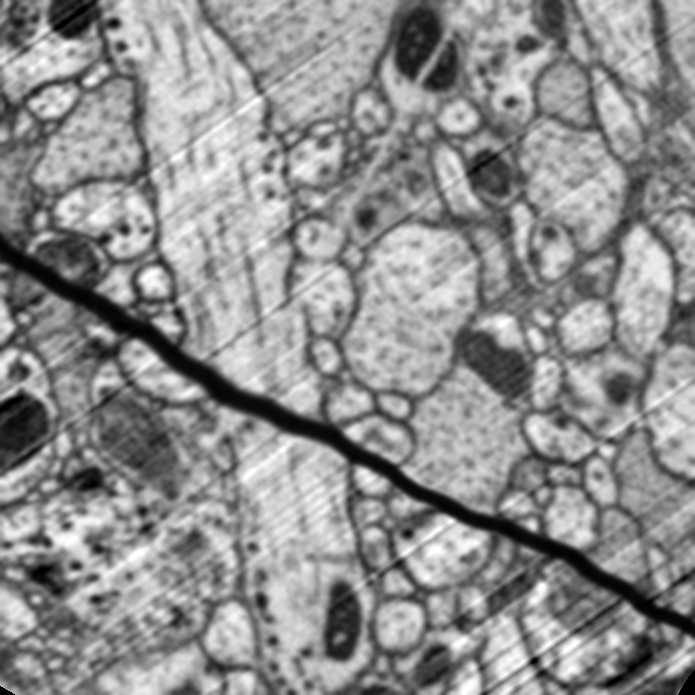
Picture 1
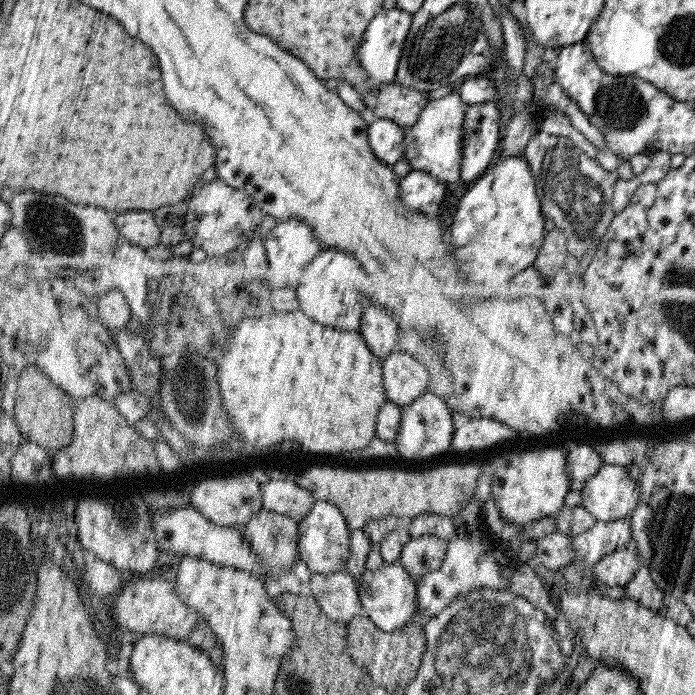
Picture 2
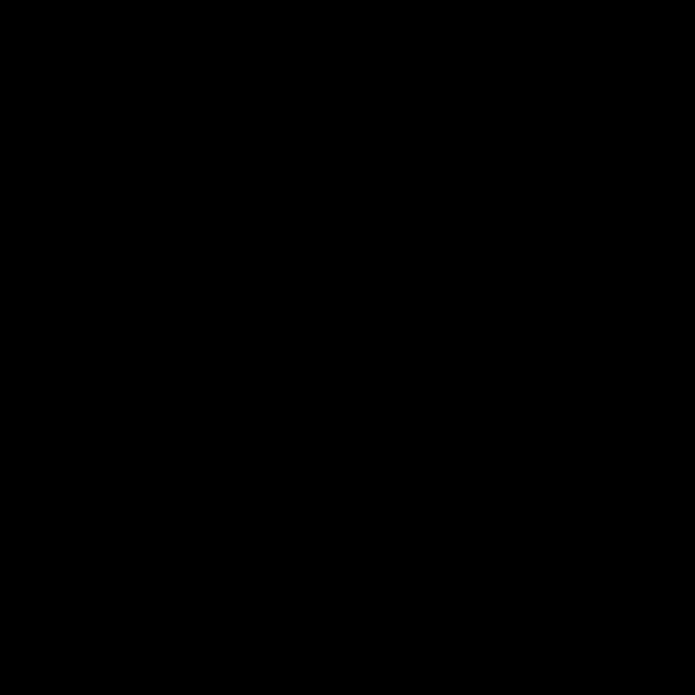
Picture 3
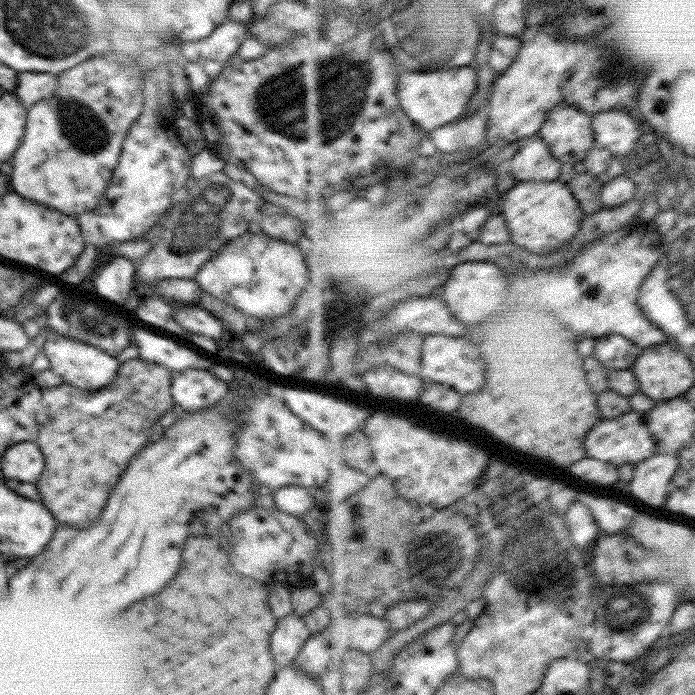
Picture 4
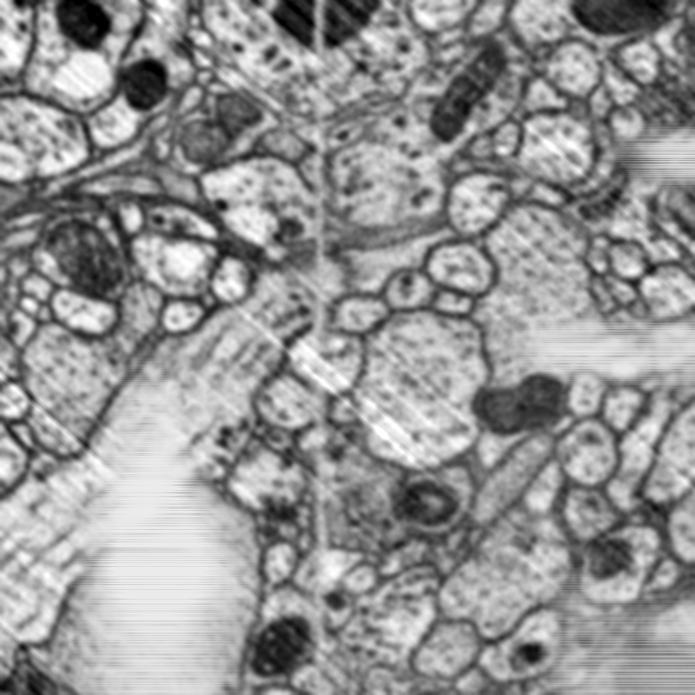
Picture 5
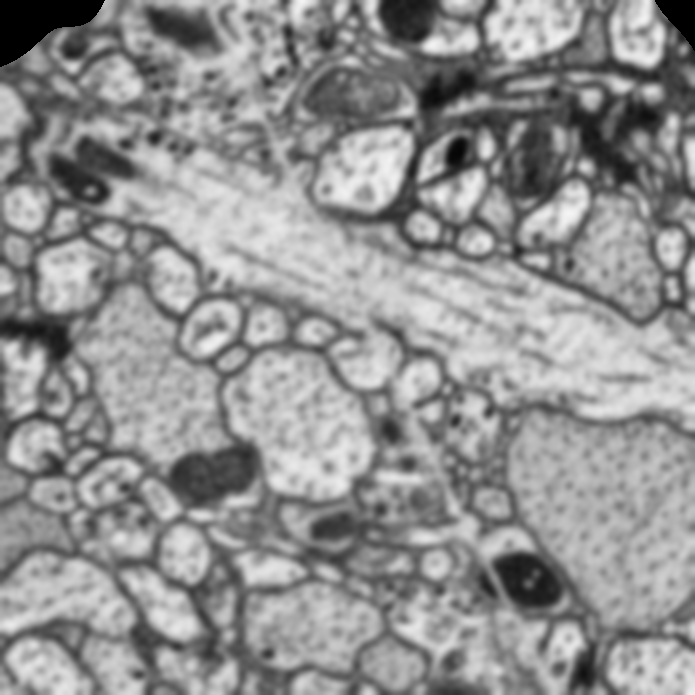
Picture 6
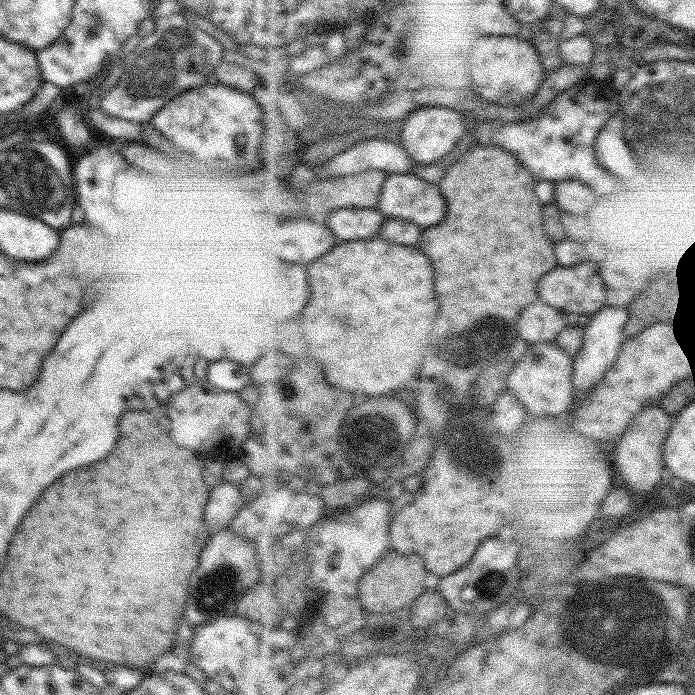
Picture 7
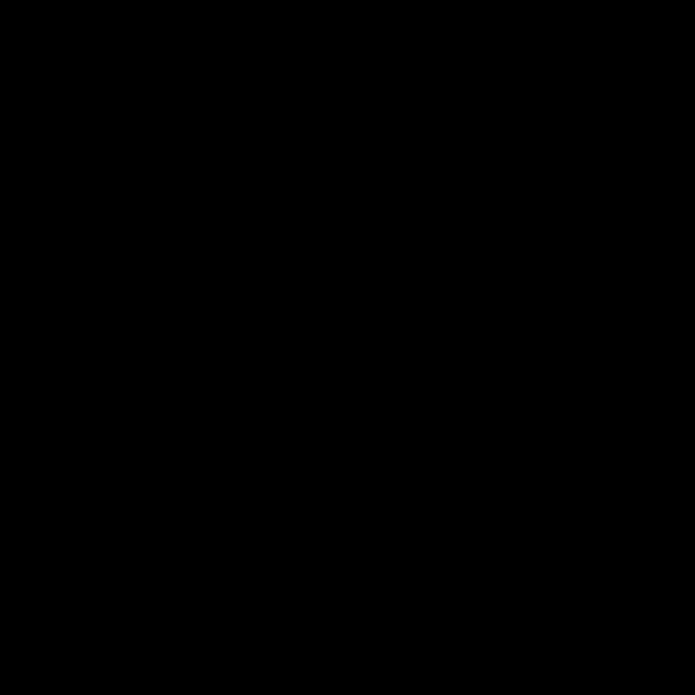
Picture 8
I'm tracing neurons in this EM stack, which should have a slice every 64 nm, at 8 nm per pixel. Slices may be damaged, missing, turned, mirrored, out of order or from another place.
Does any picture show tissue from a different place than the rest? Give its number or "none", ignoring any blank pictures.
none

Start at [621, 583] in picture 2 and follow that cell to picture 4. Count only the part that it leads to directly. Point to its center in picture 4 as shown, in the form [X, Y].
[620, 133]

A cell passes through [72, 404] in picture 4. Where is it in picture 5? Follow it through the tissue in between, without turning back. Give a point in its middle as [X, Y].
[71, 378]

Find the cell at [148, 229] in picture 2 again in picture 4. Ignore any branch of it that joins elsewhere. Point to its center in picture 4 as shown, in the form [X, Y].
[289, 639]

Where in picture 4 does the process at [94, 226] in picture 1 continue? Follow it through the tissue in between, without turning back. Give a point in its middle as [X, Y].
[83, 366]

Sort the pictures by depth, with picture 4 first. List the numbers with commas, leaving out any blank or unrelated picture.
4, 7, 5, 2, 6, 1

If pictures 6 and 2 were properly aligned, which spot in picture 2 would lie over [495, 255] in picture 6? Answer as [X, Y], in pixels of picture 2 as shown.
[368, 129]

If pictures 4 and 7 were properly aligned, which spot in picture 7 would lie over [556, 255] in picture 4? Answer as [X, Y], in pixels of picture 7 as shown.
[514, 102]

